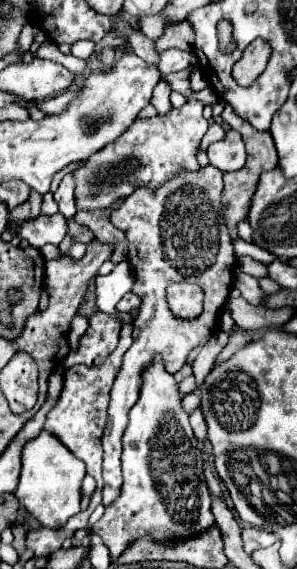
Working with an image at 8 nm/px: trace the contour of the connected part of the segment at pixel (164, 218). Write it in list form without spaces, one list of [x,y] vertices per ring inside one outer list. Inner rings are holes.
[[[207,165],[199,167],[197,171],[183,171],[157,189],[139,187],[123,201],[119,209],[111,213],[111,223],[127,235],[127,261],[131,263],[135,275],[133,293],[143,299],[143,307],[133,321],[133,345],[125,353],[123,367],[111,389],[109,423],[103,433],[105,507],[109,507],[109,503],[113,503],[121,491],[121,437],[129,423],[129,411],[139,399],[143,369],[151,363],[153,355],[159,353],[165,361],[167,371],[177,373],[187,363],[191,351],[215,331],[219,309],[223,309],[229,297],[233,285],[235,251],[223,217],[221,189],[221,171],[213,165]],[[175,281],[193,281],[205,289],[205,307],[197,319],[173,319],[165,289]]]

